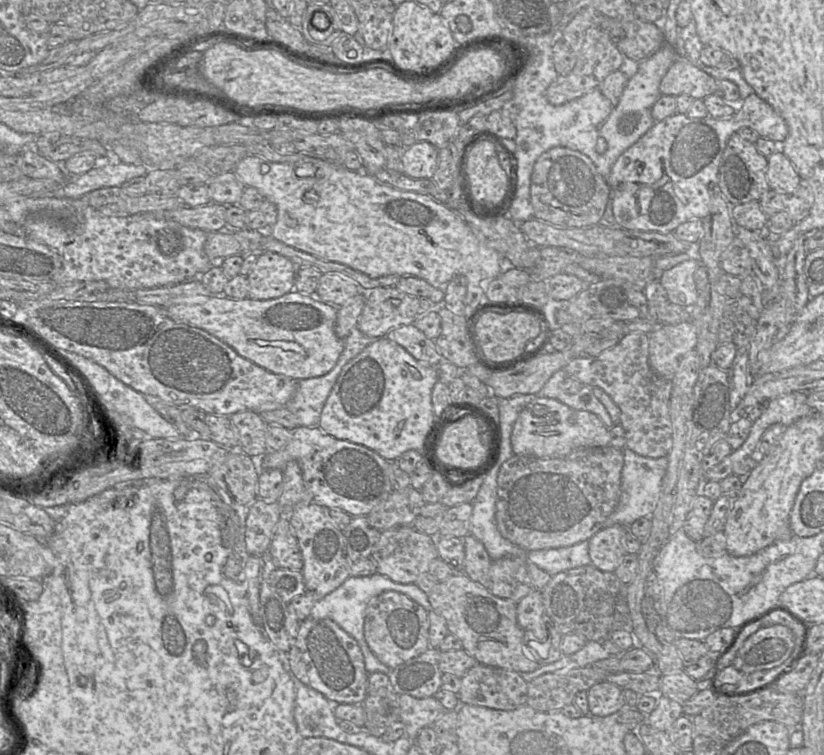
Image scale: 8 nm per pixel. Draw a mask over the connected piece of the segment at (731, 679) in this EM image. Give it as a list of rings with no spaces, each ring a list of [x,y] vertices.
[[[733,665],[722,669],[717,677],[717,684],[722,693],[751,692],[767,687],[783,671],[783,666],[769,670],[743,673]]]

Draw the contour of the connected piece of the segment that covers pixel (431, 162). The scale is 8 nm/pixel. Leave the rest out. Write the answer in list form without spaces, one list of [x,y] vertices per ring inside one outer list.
[[[418,141],[402,152],[403,174],[413,179],[432,178],[437,158],[438,148],[429,142]]]

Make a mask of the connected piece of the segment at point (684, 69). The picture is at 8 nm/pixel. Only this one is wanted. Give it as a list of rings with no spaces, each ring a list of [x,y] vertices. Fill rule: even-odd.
[[[678,57],[662,78],[659,91],[662,95],[685,94],[703,100],[718,93],[718,83],[715,78],[693,65],[687,57]]]

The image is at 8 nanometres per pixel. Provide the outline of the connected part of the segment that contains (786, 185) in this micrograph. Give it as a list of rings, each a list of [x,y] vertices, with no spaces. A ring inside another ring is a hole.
[[[781,152],[767,157],[767,181],[770,190],[792,194],[802,183],[791,161]]]

